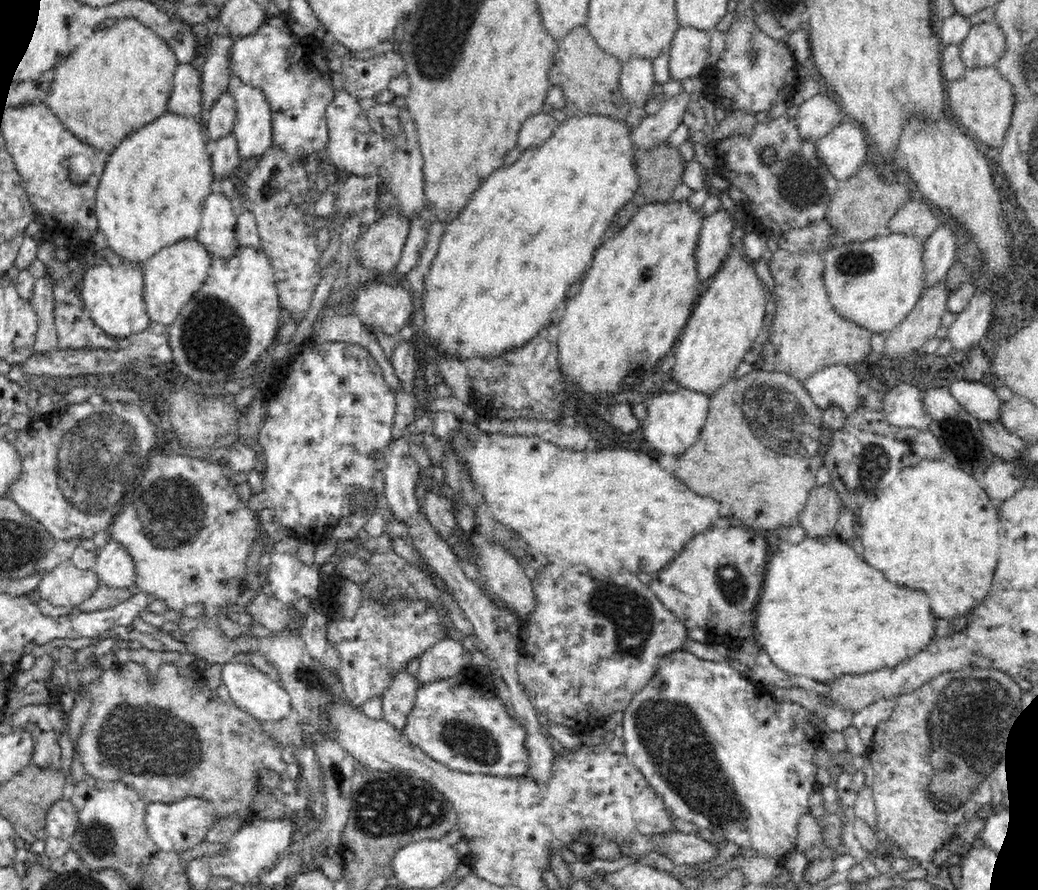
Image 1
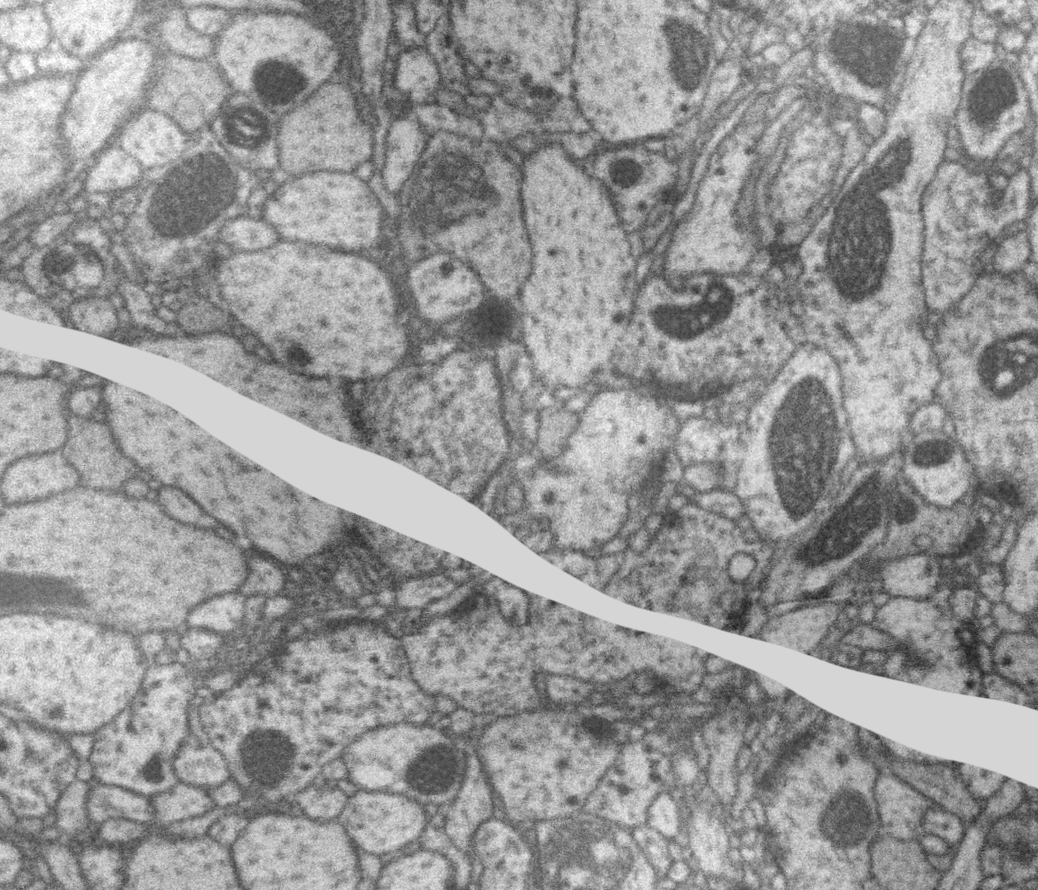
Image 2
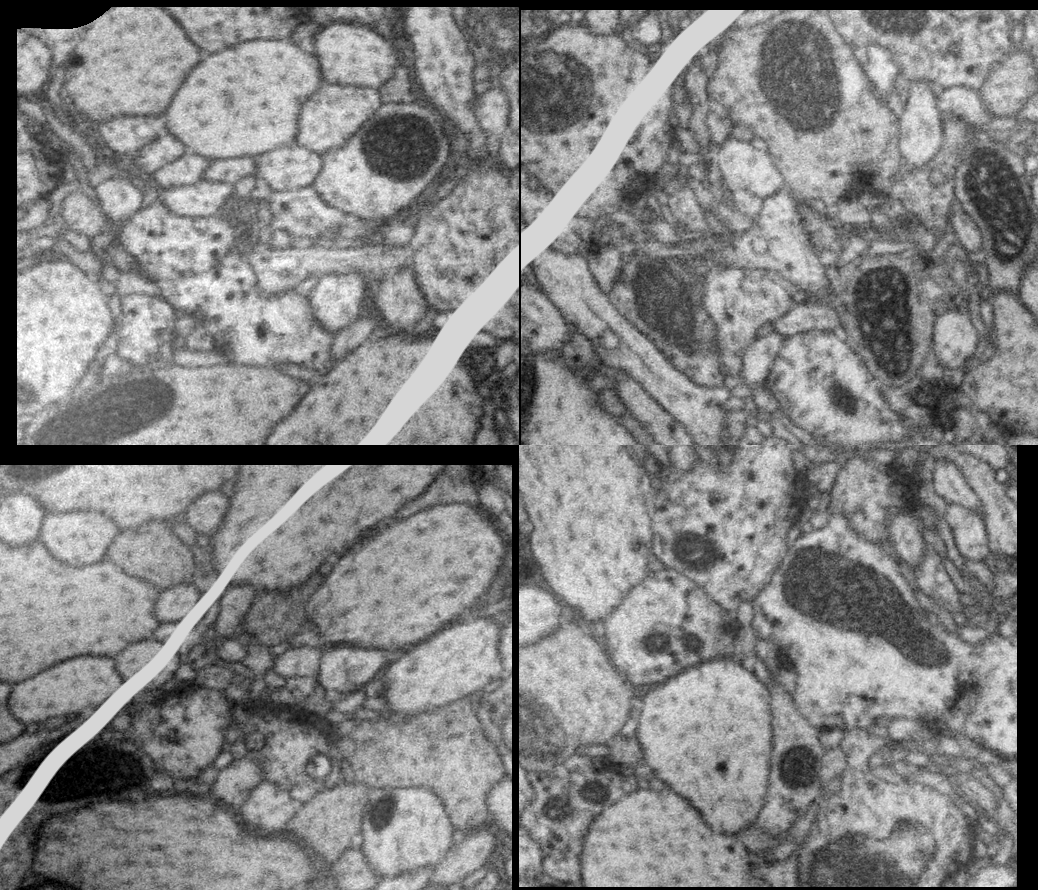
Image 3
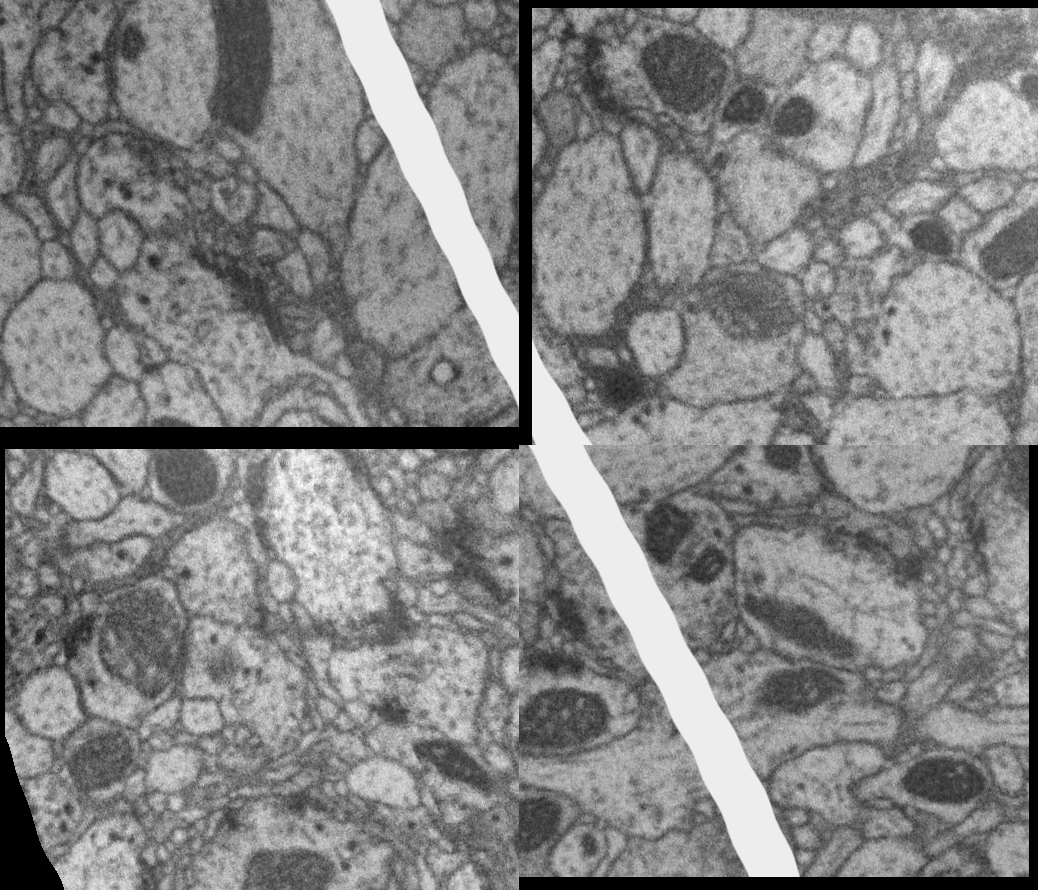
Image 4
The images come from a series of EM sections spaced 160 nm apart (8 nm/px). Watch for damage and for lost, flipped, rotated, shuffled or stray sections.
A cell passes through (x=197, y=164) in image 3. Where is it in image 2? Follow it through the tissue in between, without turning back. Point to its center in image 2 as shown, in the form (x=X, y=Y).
(x=186, y=802)

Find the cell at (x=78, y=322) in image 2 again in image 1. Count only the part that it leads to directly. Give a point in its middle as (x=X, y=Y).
(x=687, y=54)

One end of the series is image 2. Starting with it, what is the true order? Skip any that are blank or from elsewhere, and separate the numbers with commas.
2, 4, 1, 3

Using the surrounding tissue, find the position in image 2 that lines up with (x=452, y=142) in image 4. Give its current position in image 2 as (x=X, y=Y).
(x=222, y=473)

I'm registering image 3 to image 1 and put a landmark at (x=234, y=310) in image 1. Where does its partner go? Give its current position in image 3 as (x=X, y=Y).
(x=361, y=170)

